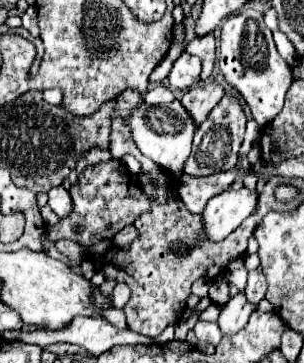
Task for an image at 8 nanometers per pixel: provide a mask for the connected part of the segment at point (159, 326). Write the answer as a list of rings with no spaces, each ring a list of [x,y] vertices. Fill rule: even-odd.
[[[126,89],[114,101],[116,101],[114,113],[117,113],[117,117],[112,120],[109,139],[109,151],[113,159],[120,160],[123,155],[130,153],[142,163],[142,167],[146,171],[150,171],[152,177],[156,177],[160,181],[160,187],[164,187],[170,193],[170,197],[168,197],[166,205],[158,205],[158,203],[152,201],[152,211],[138,217],[138,221],[134,225],[140,231],[140,237],[132,243],[132,247],[126,253],[118,253],[120,249],[112,245],[105,253],[100,253],[100,255],[94,253],[88,259],[94,263],[96,271],[104,273],[106,279],[114,279],[114,281],[126,283],[130,287],[132,295],[130,295],[130,301],[124,305],[124,313],[126,313],[126,319],[128,319],[128,329],[132,329],[136,333],[142,333],[146,337],[156,337],[168,325],[176,325],[180,321],[180,317],[186,309],[186,299],[192,293],[190,291],[192,283],[200,277],[204,277],[208,281],[214,281],[228,267],[230,259],[244,255],[246,245],[248,245],[248,237],[254,233],[254,229],[256,229],[258,221],[264,217],[264,213],[268,213],[272,209],[284,211],[284,209],[288,209],[288,205],[278,203],[278,199],[274,197],[274,189],[276,189],[276,185],[280,185],[278,177],[274,177],[274,181],[266,183],[264,193],[260,195],[258,211],[254,215],[250,215],[224,241],[220,241],[220,243],[206,241],[206,237],[202,237],[202,217],[192,215],[192,213],[186,211],[186,207],[182,207],[182,201],[178,199],[176,185],[170,179],[170,175],[166,175],[148,157],[142,157],[138,153],[134,141],[132,141],[132,135],[130,135],[130,129],[126,125],[125,117],[130,115],[134,105],[142,103],[142,93],[134,91],[134,89]]]

